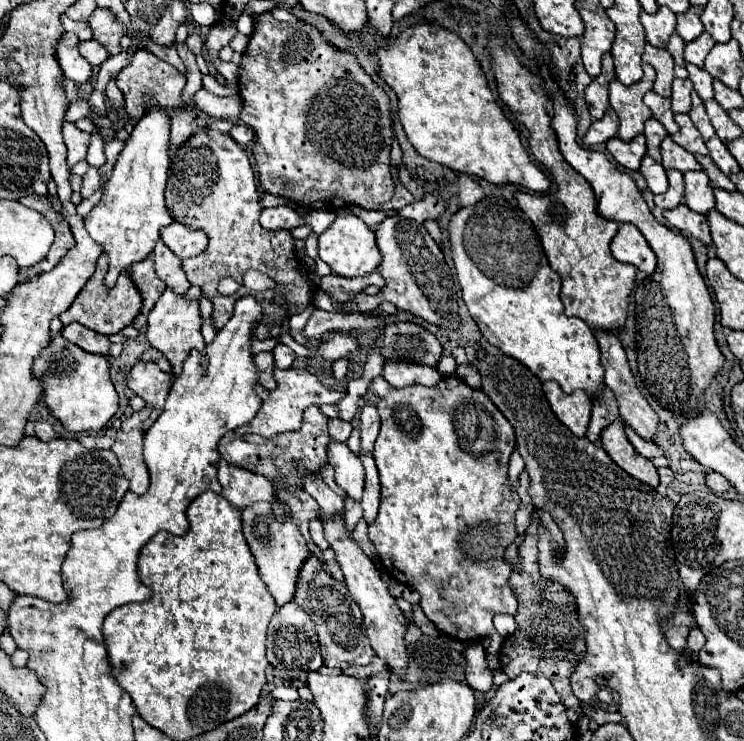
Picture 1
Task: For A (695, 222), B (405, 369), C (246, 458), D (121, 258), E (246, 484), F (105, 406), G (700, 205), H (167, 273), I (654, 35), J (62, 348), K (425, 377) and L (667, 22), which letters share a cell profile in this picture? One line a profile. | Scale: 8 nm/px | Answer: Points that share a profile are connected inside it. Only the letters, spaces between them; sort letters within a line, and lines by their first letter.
A
B K
C
D
E
F J
G
H
I L

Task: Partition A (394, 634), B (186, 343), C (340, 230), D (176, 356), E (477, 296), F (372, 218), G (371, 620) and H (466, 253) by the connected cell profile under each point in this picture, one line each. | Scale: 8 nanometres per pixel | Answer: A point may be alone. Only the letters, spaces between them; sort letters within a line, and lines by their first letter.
A G
B D
C
E H
F

